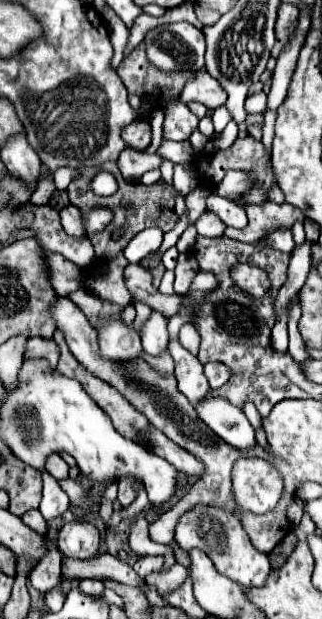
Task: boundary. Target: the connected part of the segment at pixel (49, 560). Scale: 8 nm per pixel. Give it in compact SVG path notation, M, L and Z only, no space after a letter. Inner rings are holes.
M47 537L47 544L48 551L29 575L32 586L44 593L59 583L63 557L57 546L54 545L53 539Z

